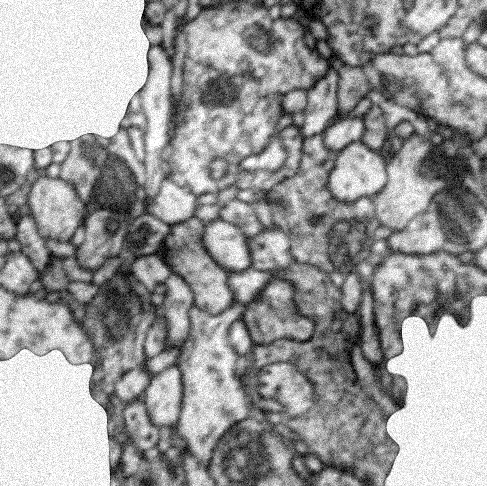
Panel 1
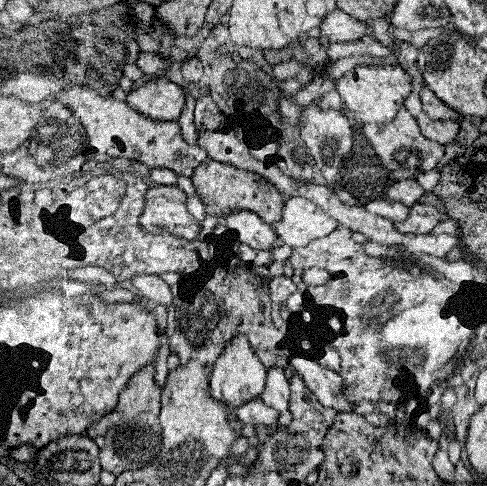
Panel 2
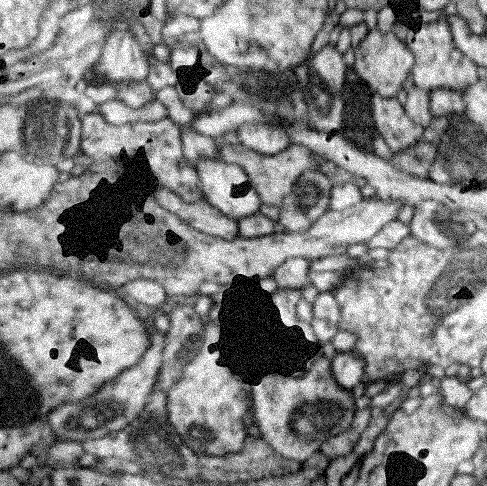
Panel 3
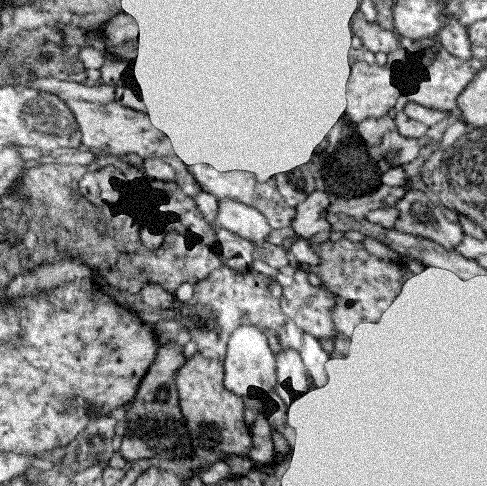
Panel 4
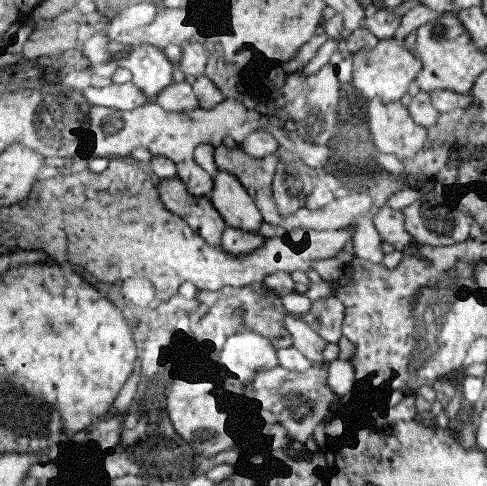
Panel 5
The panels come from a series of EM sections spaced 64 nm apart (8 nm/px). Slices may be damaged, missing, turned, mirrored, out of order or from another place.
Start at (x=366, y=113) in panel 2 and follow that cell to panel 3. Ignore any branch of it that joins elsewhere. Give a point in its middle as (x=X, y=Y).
(x=384, y=64)

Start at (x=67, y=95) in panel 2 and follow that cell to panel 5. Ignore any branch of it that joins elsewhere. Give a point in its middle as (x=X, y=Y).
(x=114, y=134)

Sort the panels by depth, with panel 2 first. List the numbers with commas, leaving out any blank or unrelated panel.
2, 1, 4, 5, 3

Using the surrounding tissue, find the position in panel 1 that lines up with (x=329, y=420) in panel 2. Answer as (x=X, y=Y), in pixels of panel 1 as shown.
(x=348, y=65)

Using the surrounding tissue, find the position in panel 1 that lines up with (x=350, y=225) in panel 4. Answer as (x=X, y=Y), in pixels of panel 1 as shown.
(x=157, y=168)

